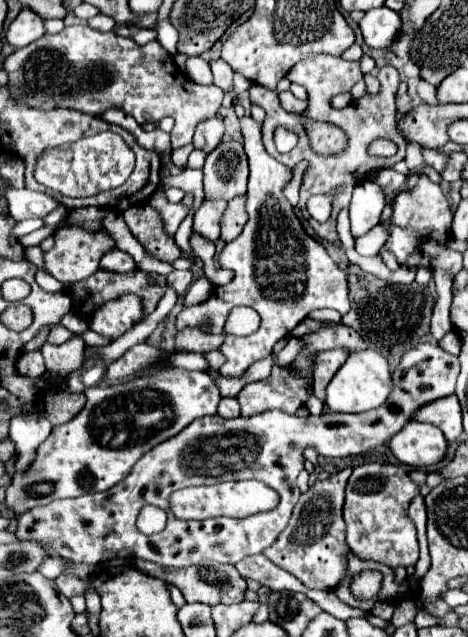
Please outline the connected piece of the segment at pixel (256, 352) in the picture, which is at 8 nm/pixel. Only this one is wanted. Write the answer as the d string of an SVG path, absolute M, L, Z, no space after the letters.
M242 118L242 134L244 150L250 162L246 202L250 220L238 238L224 244L218 256L220 268L234 270L234 280L230 284L212 288L208 300L184 308L176 320L178 330L184 326L200 326L202 322L210 322L212 334L224 334L226 318L234 306L250 306L260 314L262 322L254 334L226 334L220 348L228 360L225 368L220 368L220 374L226 378L240 378L252 364L268 358L272 354L272 346L282 336L290 334L290 330L300 324L312 310L334 308L340 314L346 314L350 310L346 274L328 256L326 248L304 232L298 216L294 214L294 208L282 194L282 188L290 182L290 170L264 150L258 122L252 118Z

